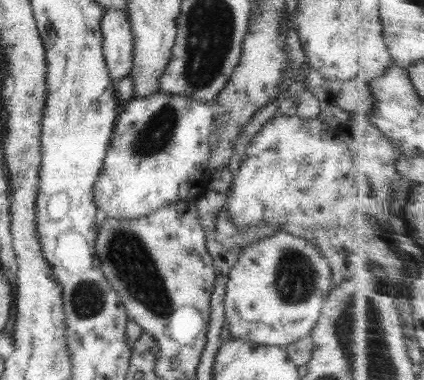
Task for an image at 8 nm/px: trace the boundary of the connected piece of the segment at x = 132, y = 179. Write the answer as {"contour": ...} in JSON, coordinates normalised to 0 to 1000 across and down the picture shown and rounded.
{"contour":[[[366,242],[342,255],[311,255],[290,295],[274,313],[271,334],[267,337],[264,363],[252,389],[252,403],[238,442],[233,471],[226,476],[222,495],[222,532],[229,545],[250,561],[252,574],[271,576],[323,576],[337,571],[370,547],[382,547],[417,532],[434,532],[439,524],[460,524],[465,513],[474,513],[483,503],[483,487],[493,487],[500,461],[495,434],[491,432],[495,416],[498,358],[505,350],[505,297],[500,287],[479,268],[450,261],[448,255],[432,255],[429,250],[403,250]]]}

